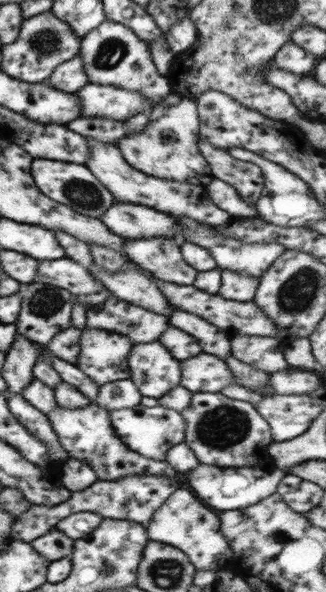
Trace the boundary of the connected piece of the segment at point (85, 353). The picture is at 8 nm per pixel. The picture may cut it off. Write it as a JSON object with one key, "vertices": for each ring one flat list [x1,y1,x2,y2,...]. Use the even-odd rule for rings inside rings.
{"vertices":[[88,329,81,331,81,355,76,367,101,387,106,383,131,377,128,357,133,344,118,333]]}

